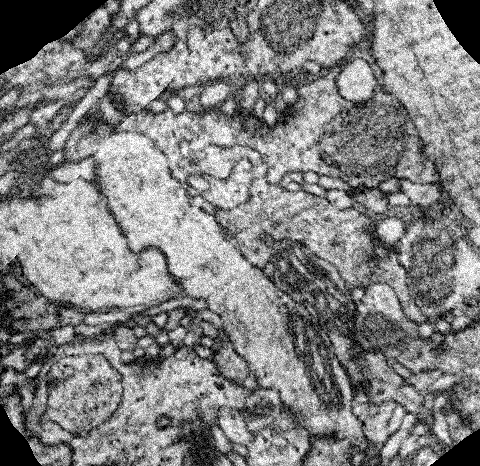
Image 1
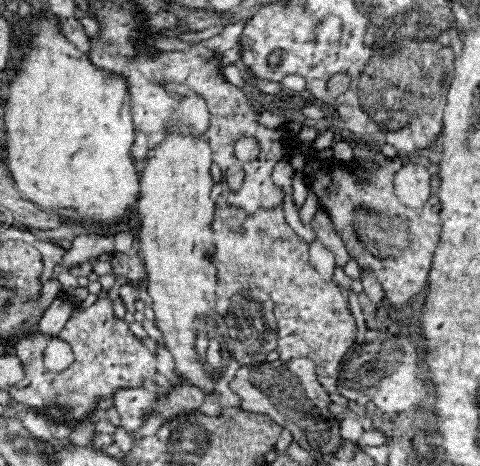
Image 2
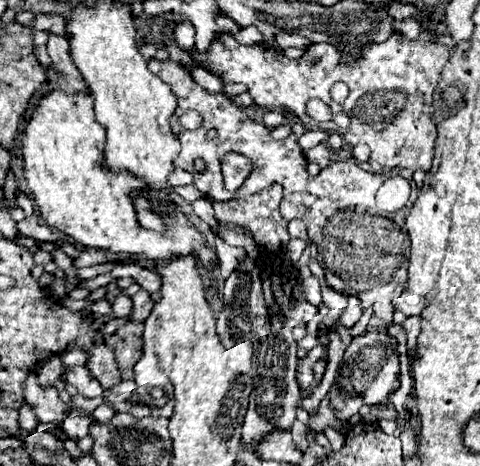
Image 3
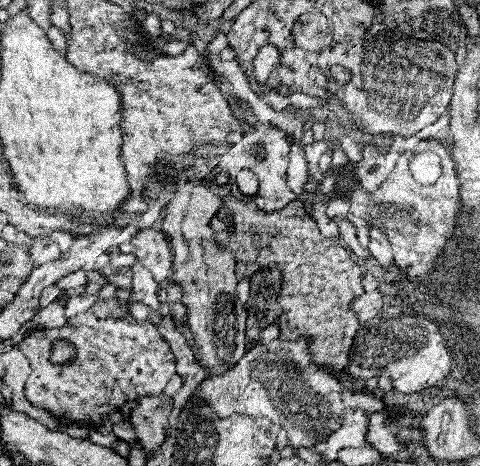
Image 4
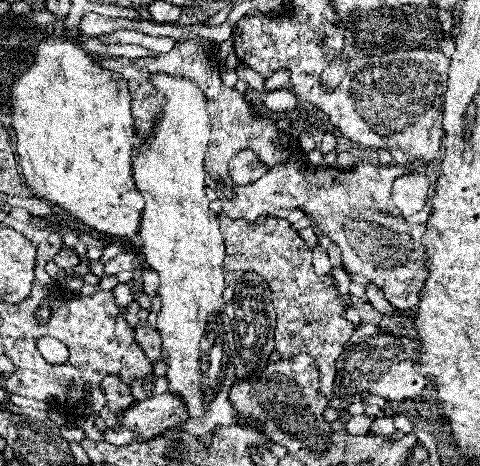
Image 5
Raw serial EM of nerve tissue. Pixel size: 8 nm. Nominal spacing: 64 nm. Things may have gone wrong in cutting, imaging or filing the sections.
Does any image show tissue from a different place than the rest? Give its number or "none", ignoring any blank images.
none

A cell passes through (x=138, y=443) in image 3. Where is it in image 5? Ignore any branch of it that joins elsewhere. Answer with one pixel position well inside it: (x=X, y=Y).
(x=149, y=418)

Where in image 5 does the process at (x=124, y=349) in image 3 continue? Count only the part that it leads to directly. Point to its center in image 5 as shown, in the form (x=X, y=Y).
(x=151, y=342)

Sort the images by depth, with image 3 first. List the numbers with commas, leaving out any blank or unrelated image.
3, 1, 5, 2, 4

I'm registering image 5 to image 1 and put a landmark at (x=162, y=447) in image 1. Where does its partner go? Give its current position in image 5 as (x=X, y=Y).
(x=36, y=367)

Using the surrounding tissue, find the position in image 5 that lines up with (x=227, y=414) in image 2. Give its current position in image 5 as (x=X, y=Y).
(x=217, y=425)

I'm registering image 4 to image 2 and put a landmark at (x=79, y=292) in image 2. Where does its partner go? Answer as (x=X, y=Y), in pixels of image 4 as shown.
(x=83, y=283)

